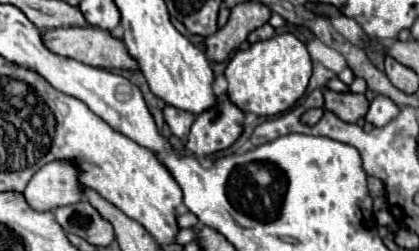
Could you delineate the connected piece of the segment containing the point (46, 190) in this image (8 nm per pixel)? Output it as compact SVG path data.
M54 160L44 164L28 182L24 196L38 212L56 210L58 206L84 200L78 166L72 160Z

